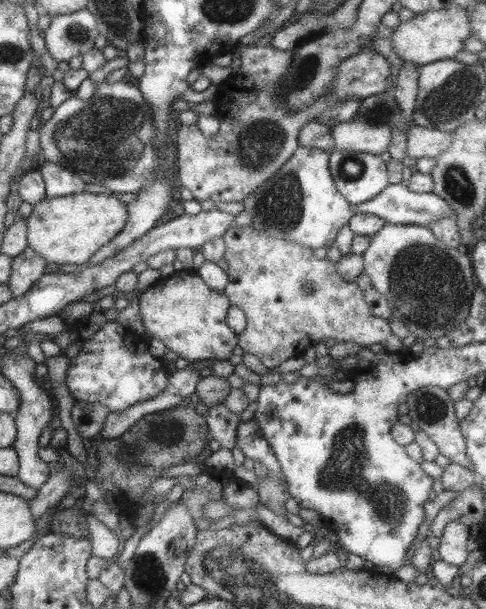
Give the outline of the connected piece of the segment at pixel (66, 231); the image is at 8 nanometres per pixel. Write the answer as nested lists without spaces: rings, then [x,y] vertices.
[[[84,190],[78,194],[42,198],[40,202],[32,205],[32,210],[26,219],[27,246],[34,250],[35,254],[42,256],[47,263],[85,265],[98,248],[112,240],[122,230],[126,224],[126,206],[126,203],[118,200],[115,194],[110,192],[88,193]]]

